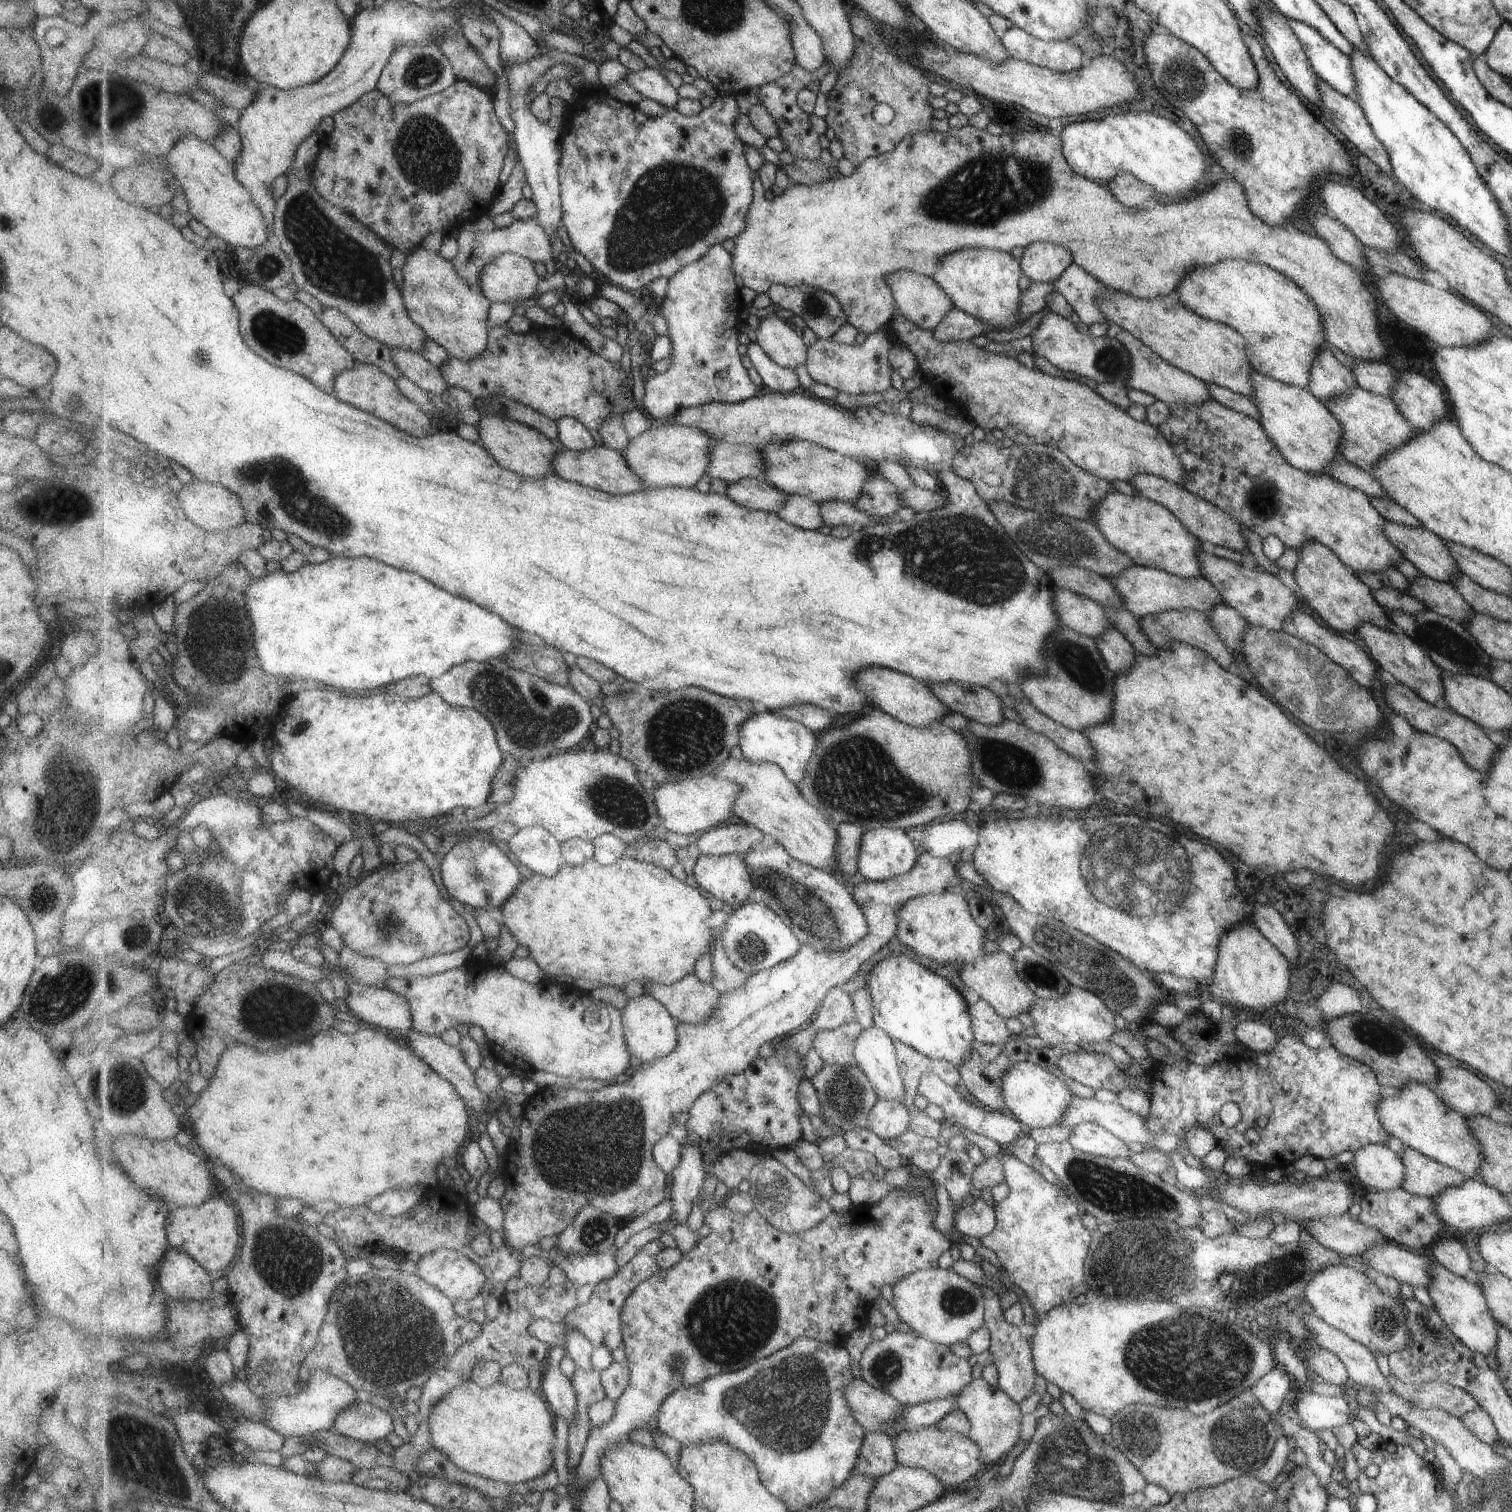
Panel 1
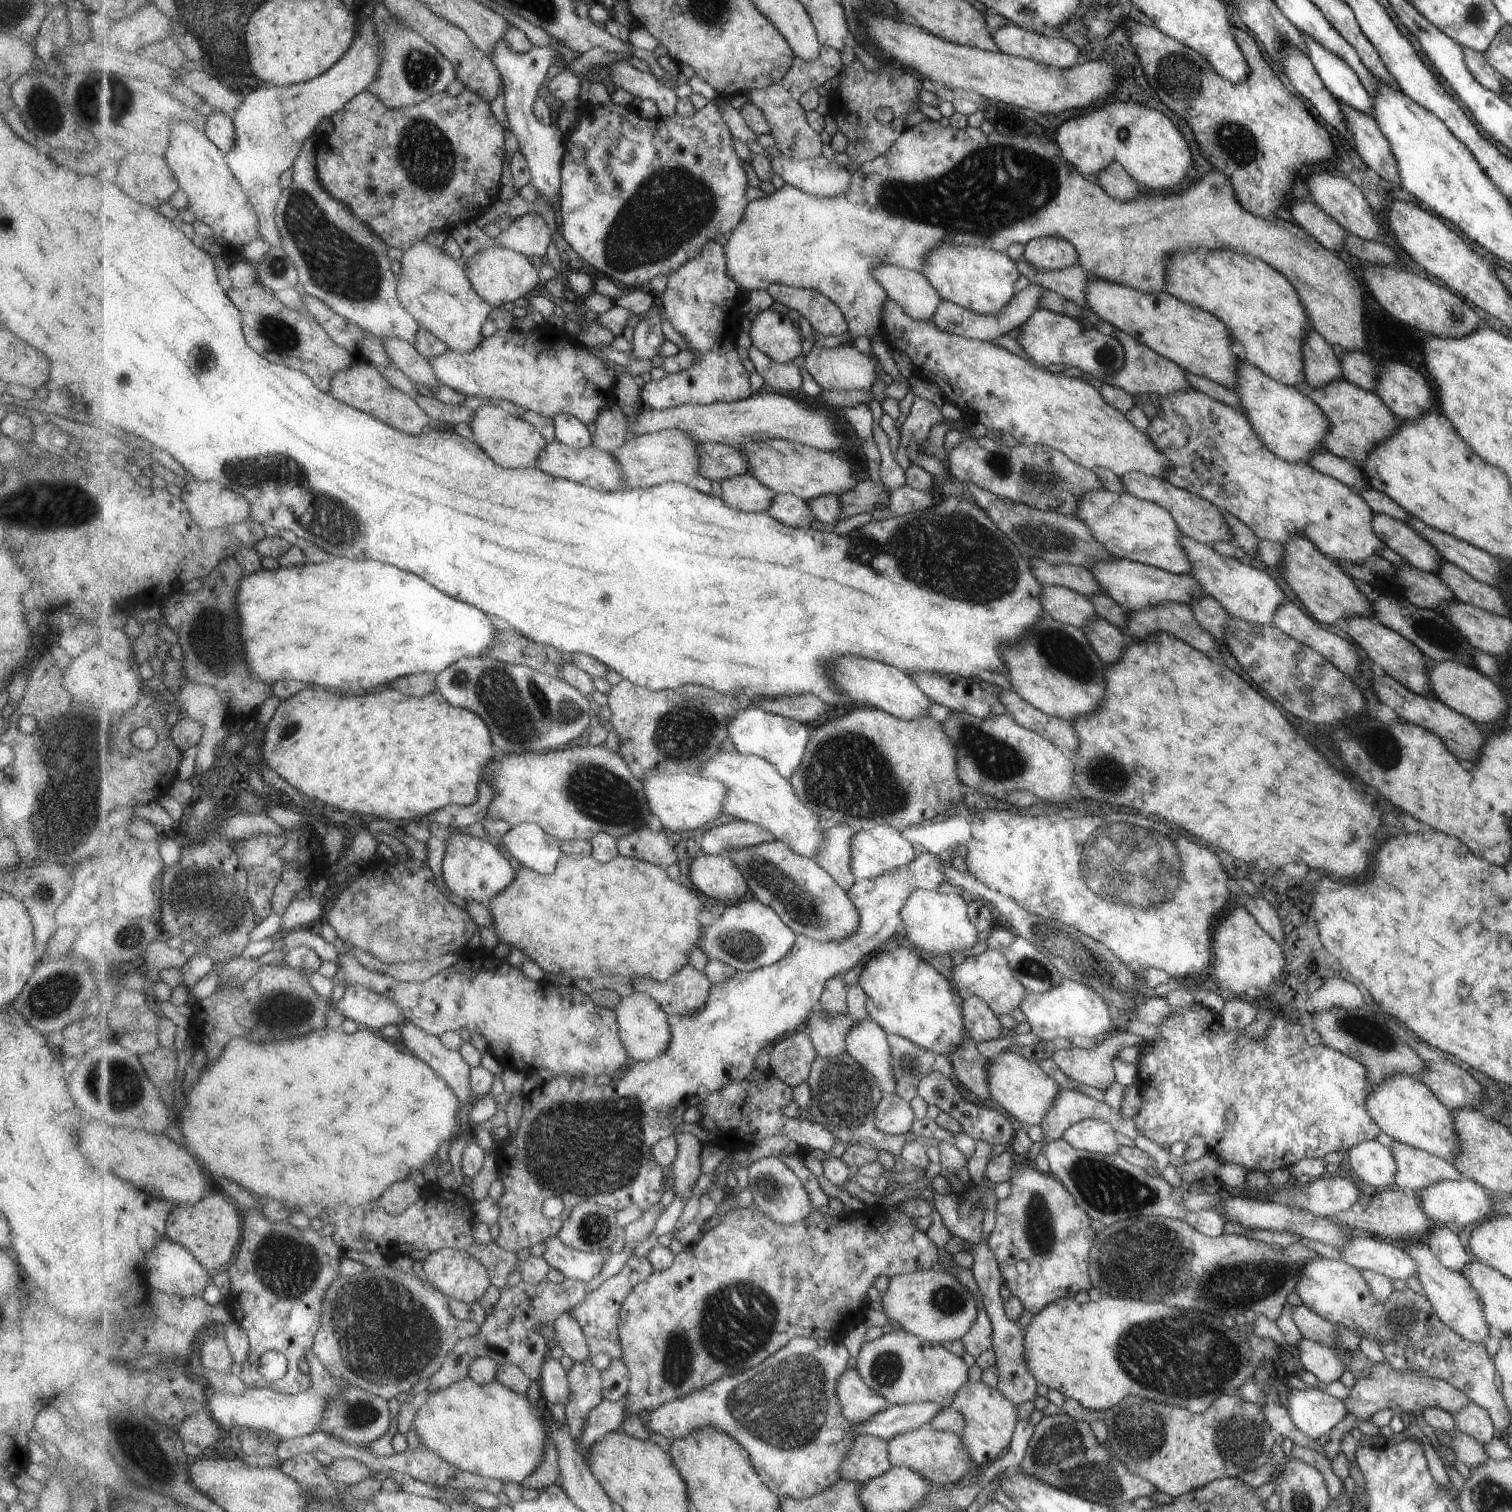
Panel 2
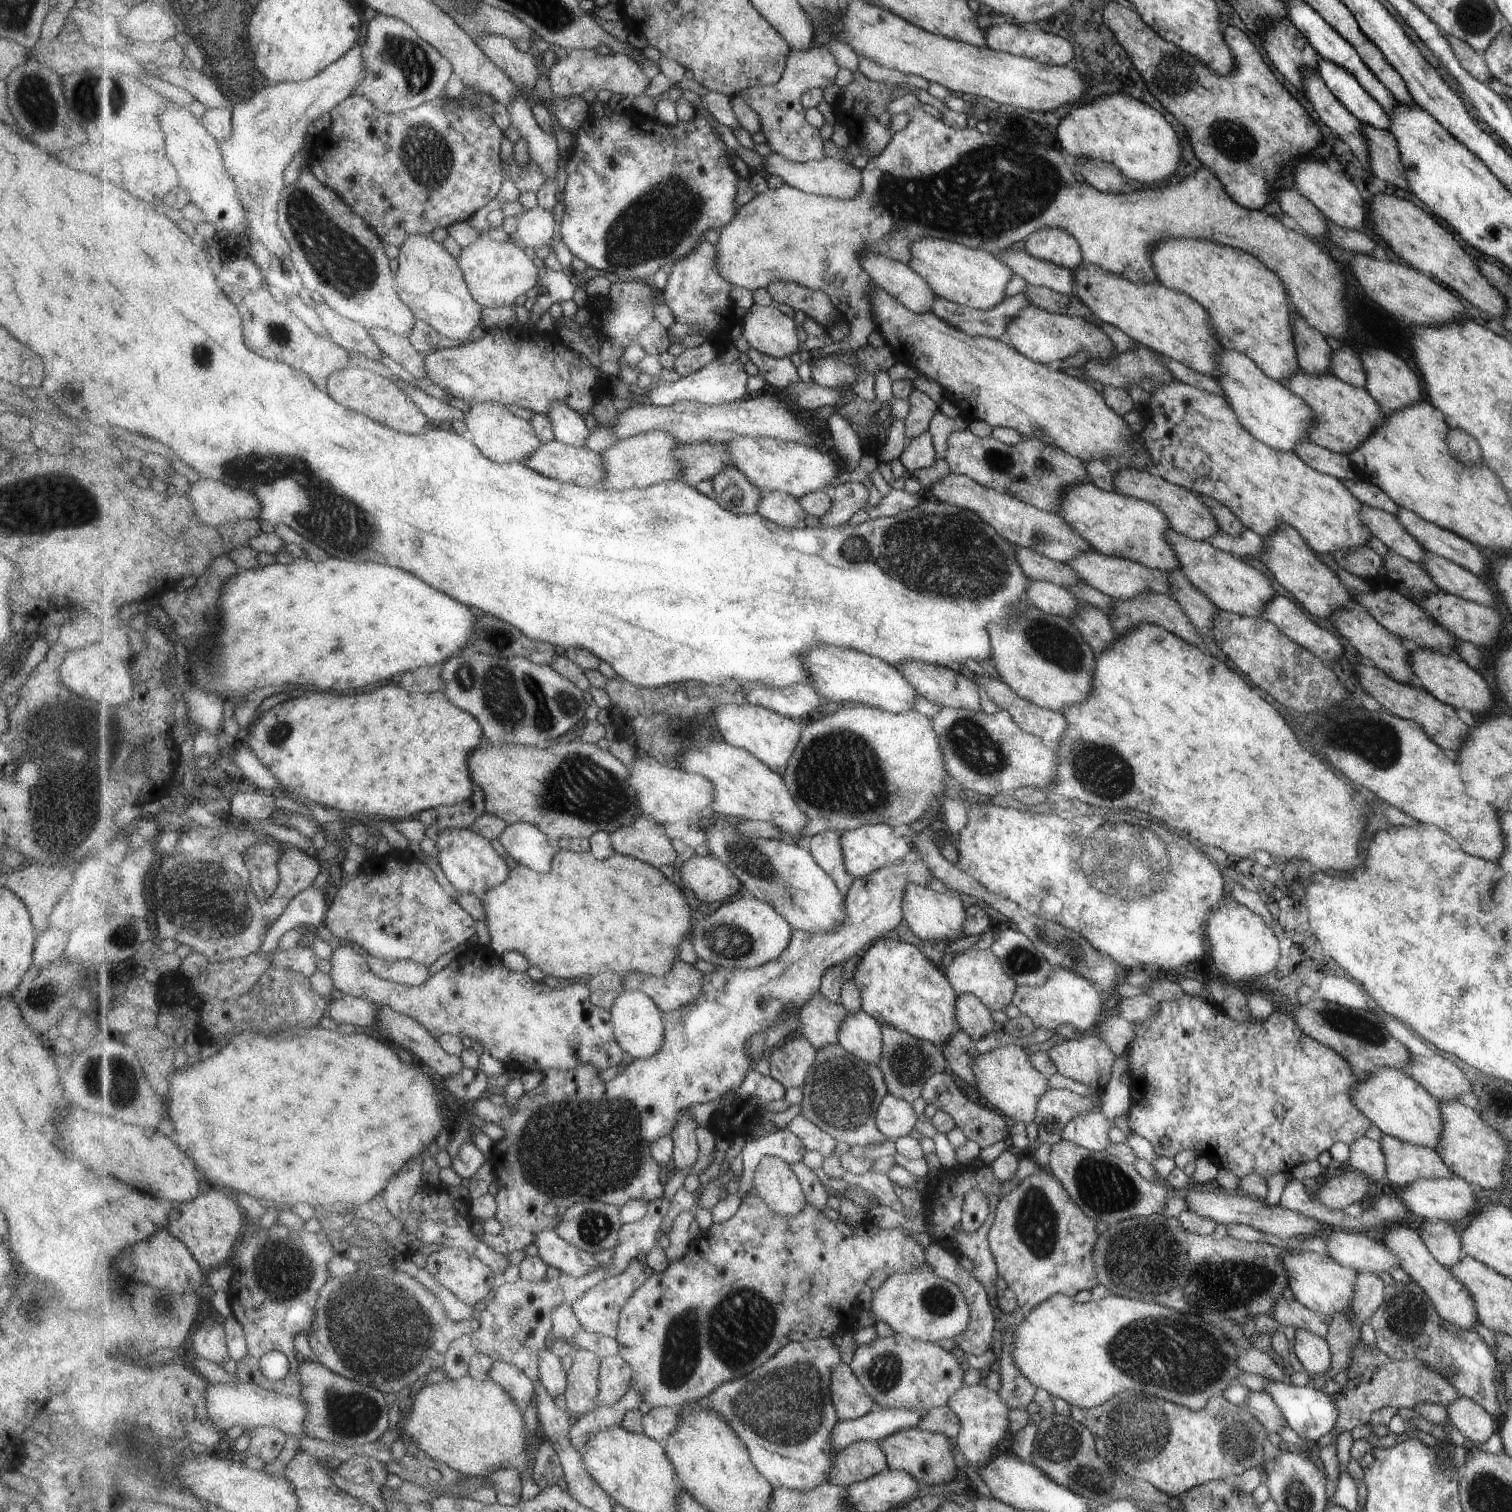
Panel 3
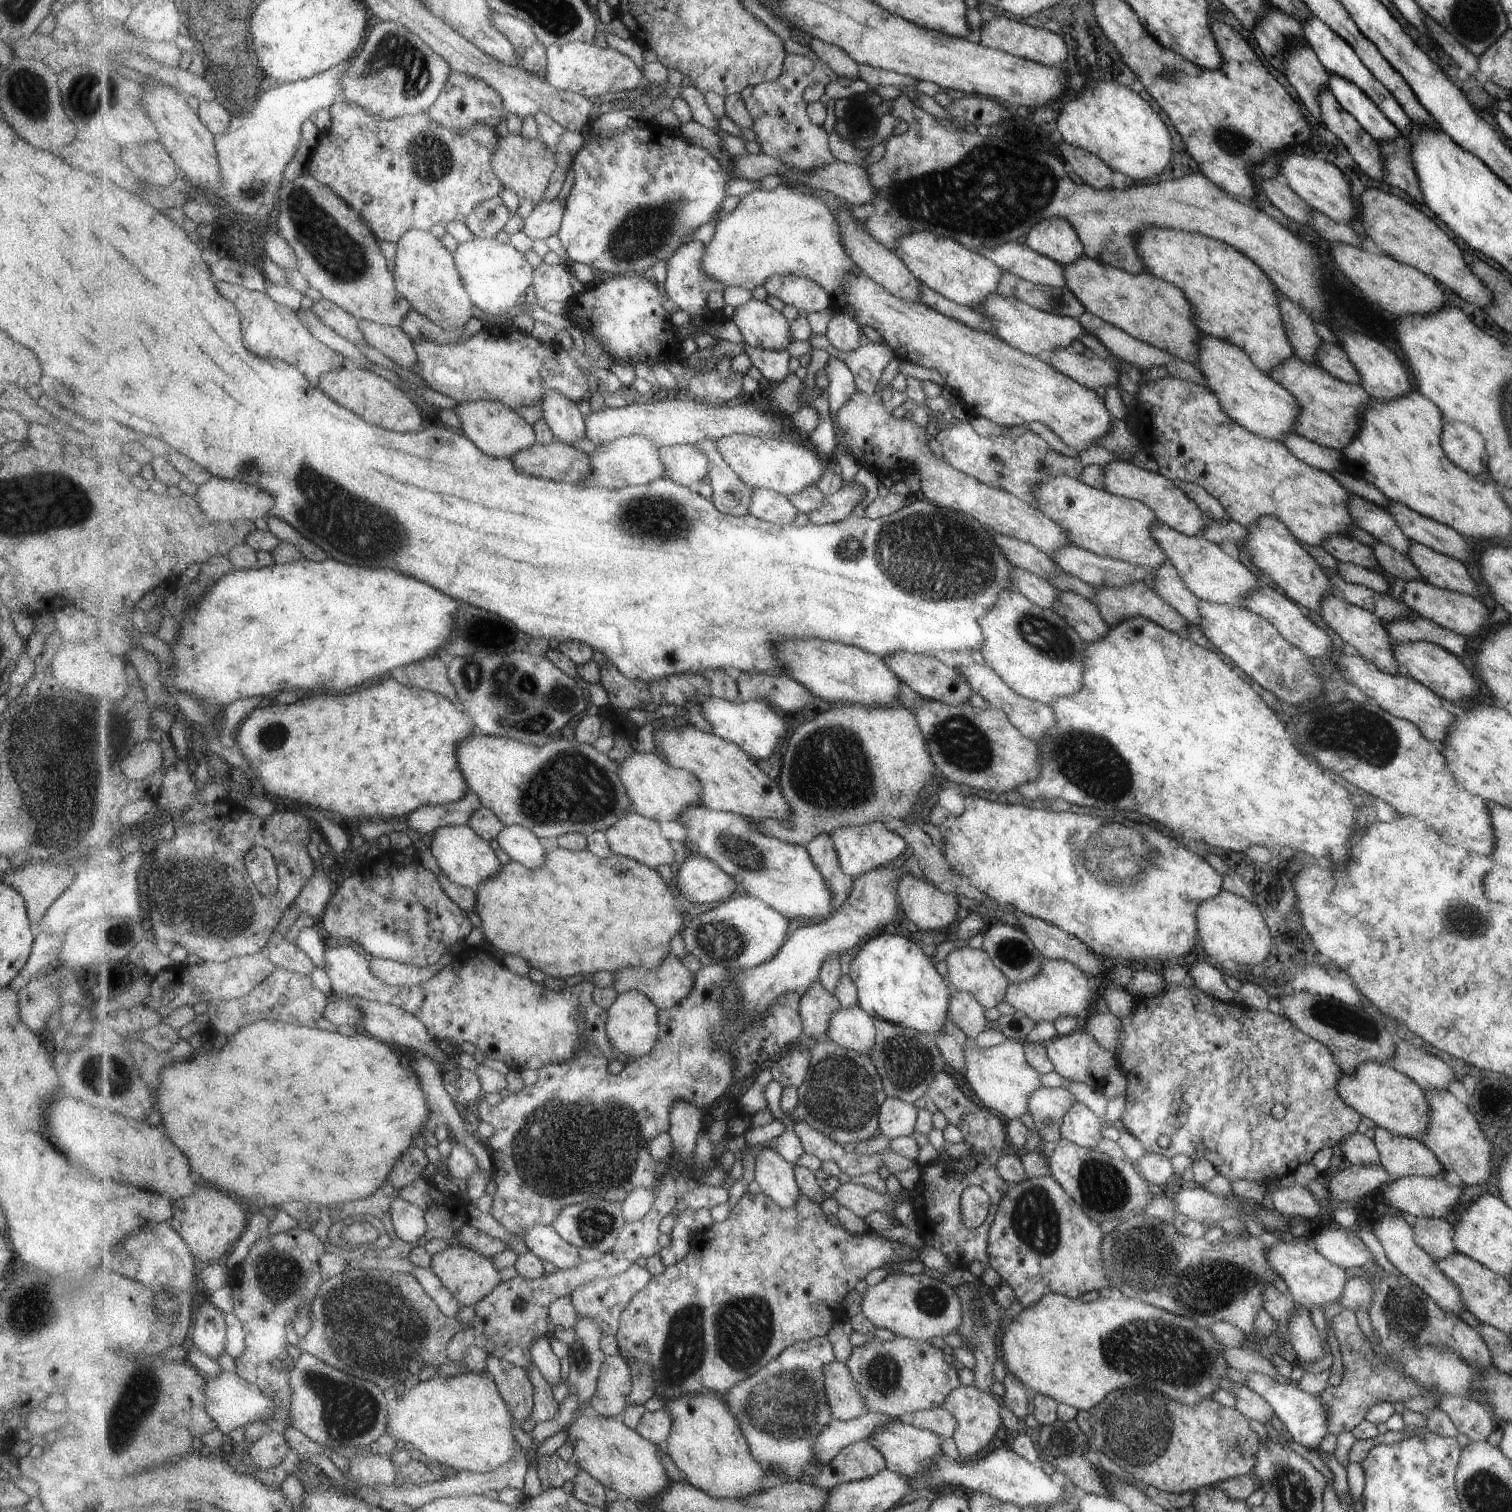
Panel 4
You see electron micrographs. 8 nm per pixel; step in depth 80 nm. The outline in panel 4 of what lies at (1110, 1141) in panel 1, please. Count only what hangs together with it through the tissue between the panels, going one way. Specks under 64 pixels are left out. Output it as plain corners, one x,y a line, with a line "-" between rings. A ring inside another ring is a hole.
1077,1101
1077,1104
1073,1104
1071,1110
1067,1110
1067,1114
1063,1114
1060,1139
1092,1149
1102,1139
1101,1131
1104,1125
1105,1123
1090,1109

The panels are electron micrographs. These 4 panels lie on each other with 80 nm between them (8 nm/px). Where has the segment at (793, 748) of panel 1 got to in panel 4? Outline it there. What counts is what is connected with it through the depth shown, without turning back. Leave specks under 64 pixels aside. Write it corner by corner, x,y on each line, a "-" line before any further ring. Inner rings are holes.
719,697
707,700
702,706
703,717
712,725
713,733
734,744
739,744
755,760
769,760
779,746
787,742
789,726
784,714
763,701
729,701

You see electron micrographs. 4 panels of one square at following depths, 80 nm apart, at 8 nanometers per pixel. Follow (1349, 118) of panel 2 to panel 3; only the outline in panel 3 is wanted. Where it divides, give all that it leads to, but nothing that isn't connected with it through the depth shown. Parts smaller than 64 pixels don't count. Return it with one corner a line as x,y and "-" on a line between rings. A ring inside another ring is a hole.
1361,124
1368,146
1368,168
1373,176
1397,188
1403,188
1403,194
1409,192
1395,137
1389,131

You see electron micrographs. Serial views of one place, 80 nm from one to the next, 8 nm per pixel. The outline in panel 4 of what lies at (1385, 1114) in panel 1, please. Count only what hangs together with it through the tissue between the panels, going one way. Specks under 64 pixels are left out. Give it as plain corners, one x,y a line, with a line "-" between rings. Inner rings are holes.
1363,1062
1363,1064
1359,1064
1359,1068
1355,1068
1355,1072
1351,1076
1341,1076
1341,1080
1337,1084
1337,1092
1339,1092
1343,1103
1361,1114
1361,1117
1370,1119
1377,1127
1399,1137
1421,1141
1419,1136
1425,1132
1425,1128
1431,1120
1431,1108
1427,1104
1425,1092
1411,1078
1393,1070
1387,1063

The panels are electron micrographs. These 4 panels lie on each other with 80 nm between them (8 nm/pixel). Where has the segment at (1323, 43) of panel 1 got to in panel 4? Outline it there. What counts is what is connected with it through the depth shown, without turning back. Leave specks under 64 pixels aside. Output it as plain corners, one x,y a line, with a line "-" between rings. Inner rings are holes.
1330,73
1328,75
1328,89
1335,100
1338,100
1338,103
1351,116
1354,116
1355,120
1359,121
1359,125
1374,140
1389,142
1389,140
1395,140
1397,136
1401,136
1398,129
1391,124
1390,120
1387,120
1386,116
1383,116
1383,113
1375,106
1374,101
1362,89
1357,88
1348,80
1340,79

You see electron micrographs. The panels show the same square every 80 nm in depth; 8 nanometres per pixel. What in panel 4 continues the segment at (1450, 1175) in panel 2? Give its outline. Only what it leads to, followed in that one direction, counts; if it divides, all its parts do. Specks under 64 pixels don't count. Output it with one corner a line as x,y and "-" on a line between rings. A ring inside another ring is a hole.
1379,1127
1372,1140
1378,1149
1379,1165
1391,1181
1411,1175
1438,1177
1445,1171
1438,1158
1421,1141
1399,1137

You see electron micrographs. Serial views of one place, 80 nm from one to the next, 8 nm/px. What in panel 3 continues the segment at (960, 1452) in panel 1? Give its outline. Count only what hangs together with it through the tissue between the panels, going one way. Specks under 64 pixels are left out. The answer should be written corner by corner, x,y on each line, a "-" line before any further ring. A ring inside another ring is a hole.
917,1426
903,1427
903,1430
887,1435
879,1442
886,1452
889,1468
908,1472
919,1485
950,1482
959,1472
951,1456
951,1446
955,1447
953,1439
938,1432
926,1431

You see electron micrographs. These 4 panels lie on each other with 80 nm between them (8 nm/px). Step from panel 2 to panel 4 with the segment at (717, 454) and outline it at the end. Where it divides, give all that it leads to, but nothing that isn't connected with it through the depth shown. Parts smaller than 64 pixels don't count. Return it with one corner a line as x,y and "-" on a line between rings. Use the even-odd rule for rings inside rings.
665,445
661,450
661,460
667,464
666,479
672,479
677,484
695,488
701,482
704,476
709,476
709,468
711,468
711,460
705,452
701,452
694,445

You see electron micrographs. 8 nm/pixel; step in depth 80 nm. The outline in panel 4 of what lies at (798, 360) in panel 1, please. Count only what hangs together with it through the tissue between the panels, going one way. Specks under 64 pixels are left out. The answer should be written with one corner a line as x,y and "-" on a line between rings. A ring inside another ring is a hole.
755,298
736,308
733,321
742,332
744,342
755,348
786,350
794,341
792,320
767,302

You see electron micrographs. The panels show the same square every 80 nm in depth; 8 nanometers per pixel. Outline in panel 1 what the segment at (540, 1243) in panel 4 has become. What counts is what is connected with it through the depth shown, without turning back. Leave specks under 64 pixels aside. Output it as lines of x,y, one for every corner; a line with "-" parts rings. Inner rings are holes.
558,1244
548,1251
549,1261
561,1268
567,1278
580,1285
597,1286
600,1282
616,1275
620,1269
613,1254
601,1252
590,1255
560,1253

